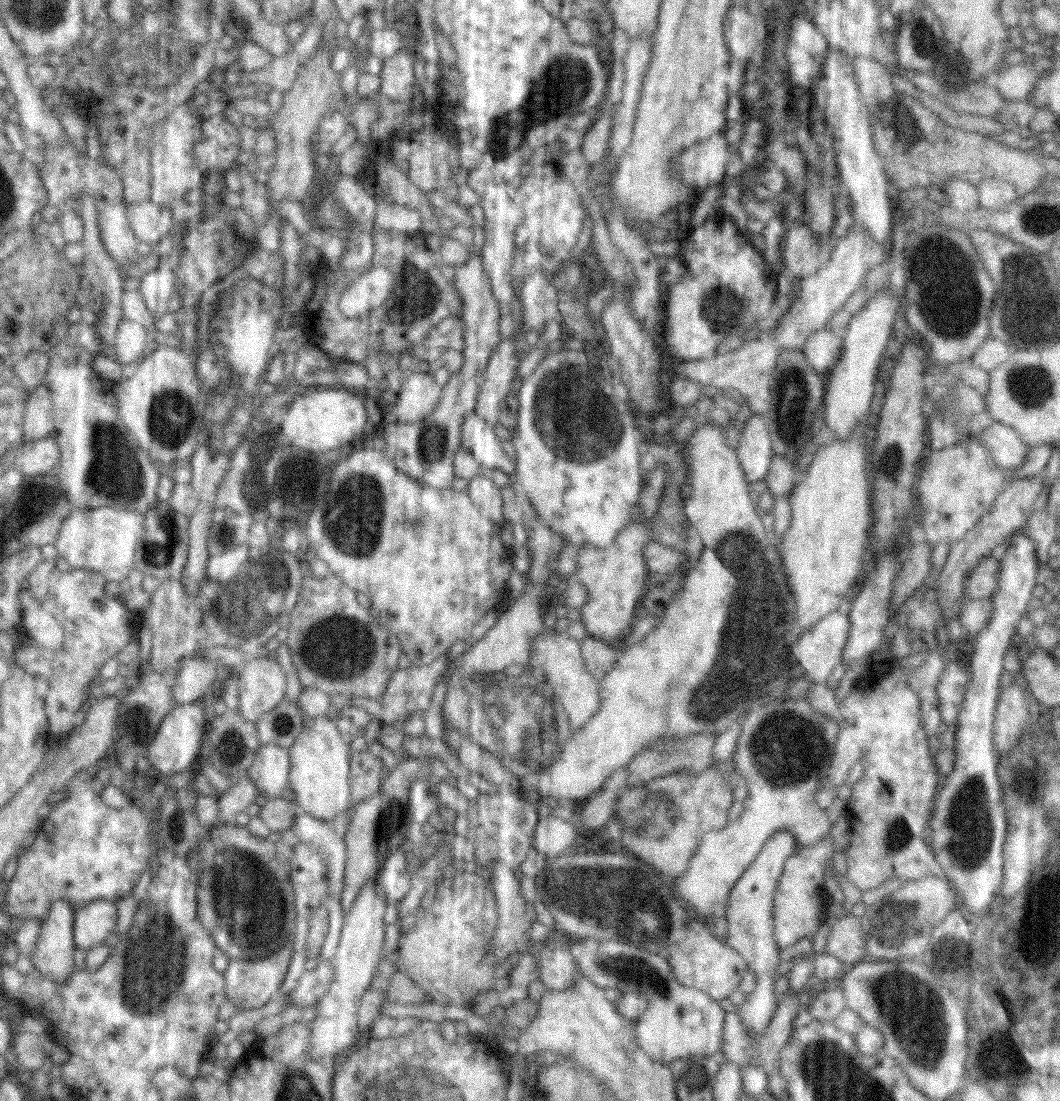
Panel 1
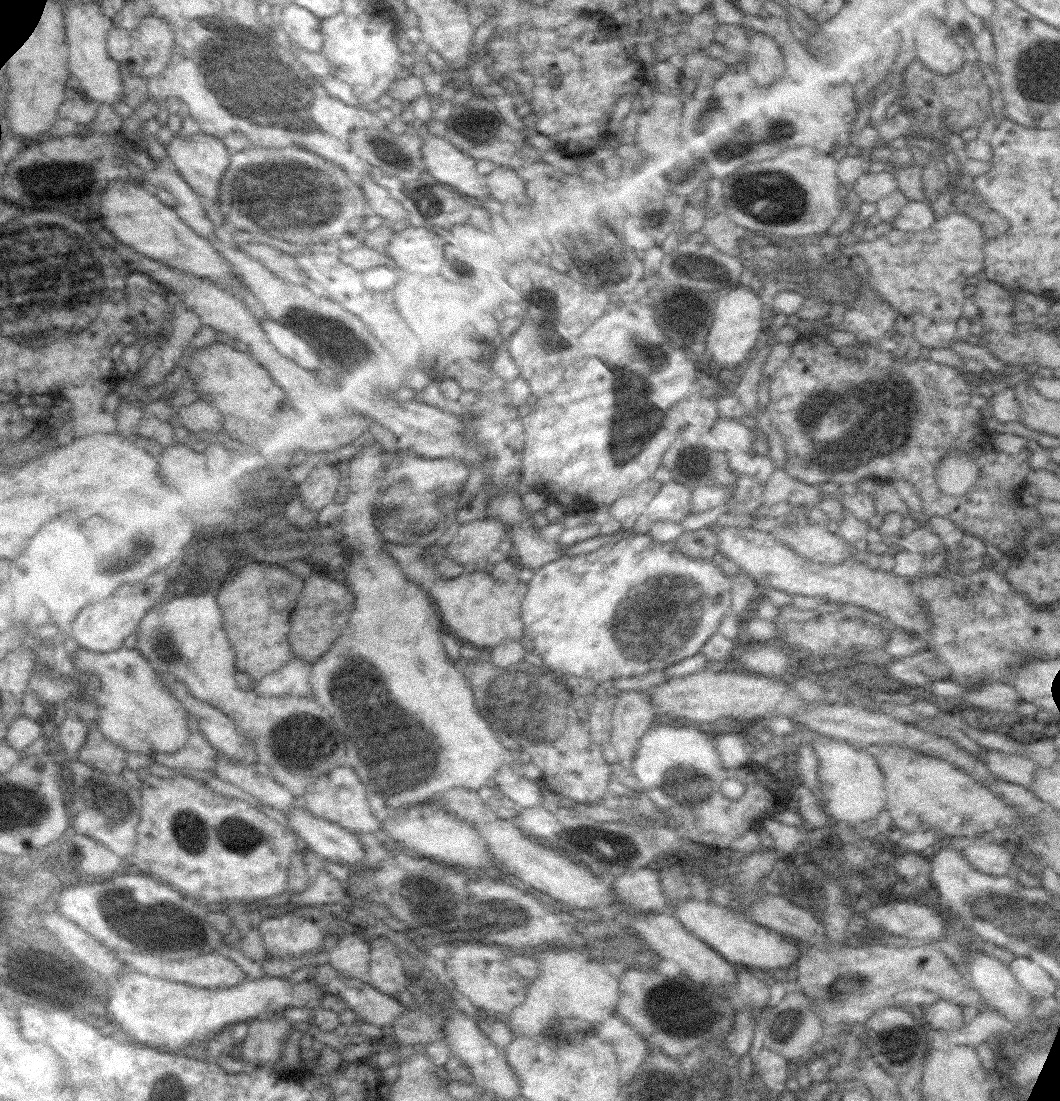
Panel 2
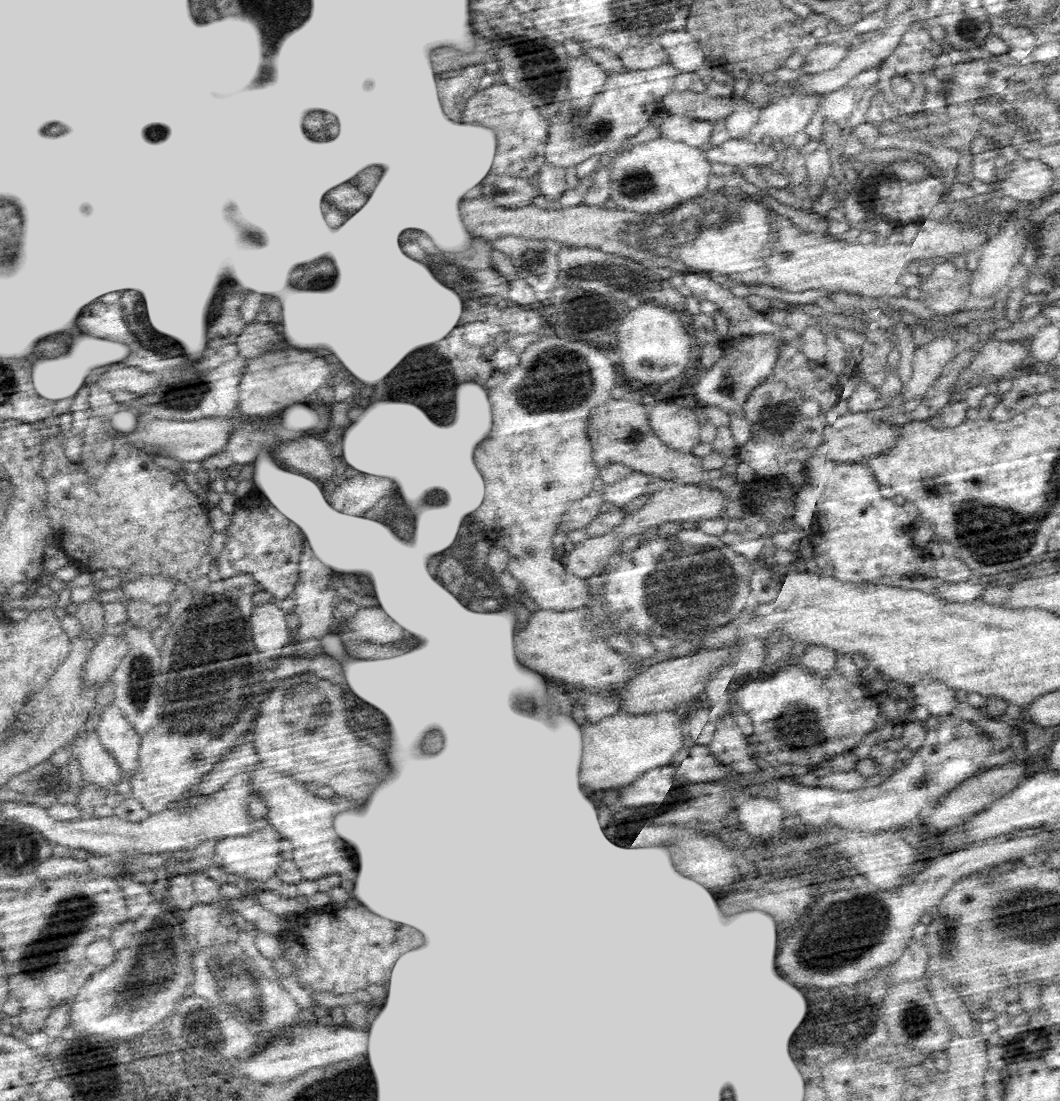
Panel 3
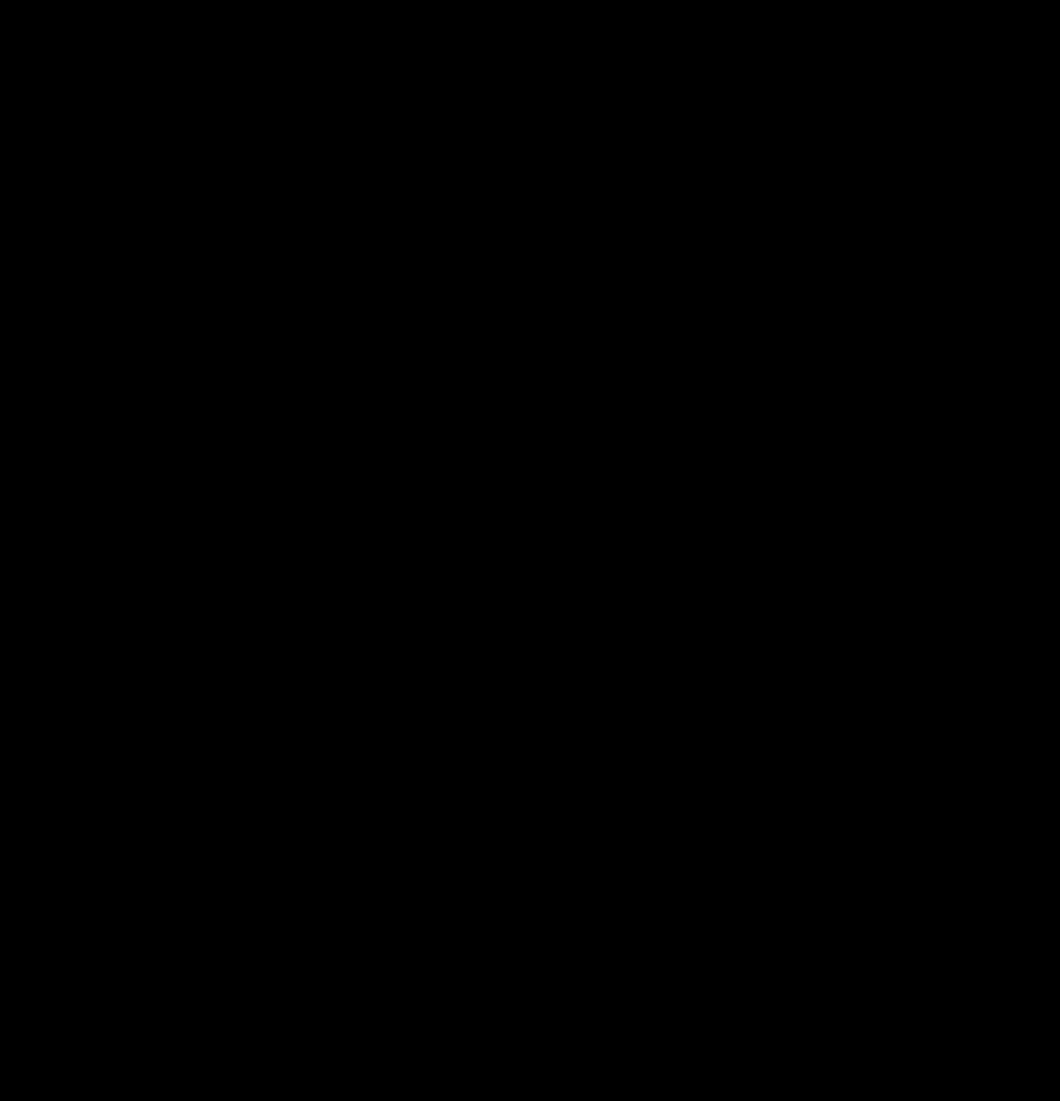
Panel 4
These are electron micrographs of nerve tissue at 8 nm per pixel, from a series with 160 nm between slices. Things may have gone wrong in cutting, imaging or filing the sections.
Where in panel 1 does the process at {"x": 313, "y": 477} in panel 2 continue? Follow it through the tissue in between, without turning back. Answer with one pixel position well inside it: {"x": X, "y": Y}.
{"x": 553, "y": 837}

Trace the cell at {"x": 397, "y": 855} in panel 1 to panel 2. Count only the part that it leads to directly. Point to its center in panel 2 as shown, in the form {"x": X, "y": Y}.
{"x": 294, "y": 348}

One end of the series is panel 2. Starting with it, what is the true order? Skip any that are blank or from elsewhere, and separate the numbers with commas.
2, 1, 3

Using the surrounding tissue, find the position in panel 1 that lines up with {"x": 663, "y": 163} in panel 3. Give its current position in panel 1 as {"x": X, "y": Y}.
{"x": 161, "y": 383}

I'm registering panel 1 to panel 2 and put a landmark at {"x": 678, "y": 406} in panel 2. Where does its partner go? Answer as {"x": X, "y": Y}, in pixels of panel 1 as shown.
{"x": 392, "y": 457}

